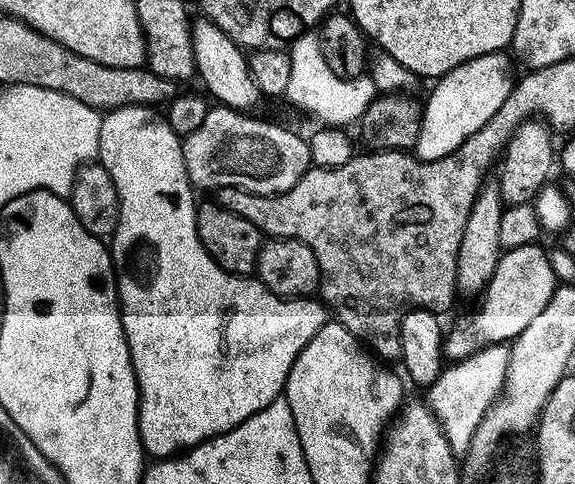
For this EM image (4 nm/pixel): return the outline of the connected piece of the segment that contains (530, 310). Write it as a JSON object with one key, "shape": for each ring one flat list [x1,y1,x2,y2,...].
{"shape":[[535,243,528,244,501,255,488,287,482,293,480,309,447,329,444,355,449,361,466,360,485,346,500,346,515,340,526,326,530,326,531,320,546,310,546,302,550,302,558,287,558,277,548,261,548,252,538,247]]}

